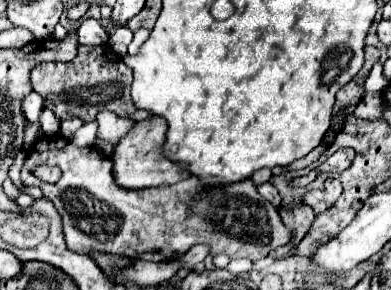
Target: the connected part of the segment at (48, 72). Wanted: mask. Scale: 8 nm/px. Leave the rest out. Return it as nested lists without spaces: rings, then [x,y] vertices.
[[[78,46],[78,54],[72,62],[42,62],[32,68],[30,72],[32,78],[32,90],[38,92],[44,100],[44,108],[52,110],[58,120],[66,118],[82,118],[84,122],[90,122],[96,118],[98,112],[110,110],[121,117],[127,117],[136,110],[130,98],[130,86],[126,82],[132,82],[132,70],[122,62],[122,58],[108,46]]]

